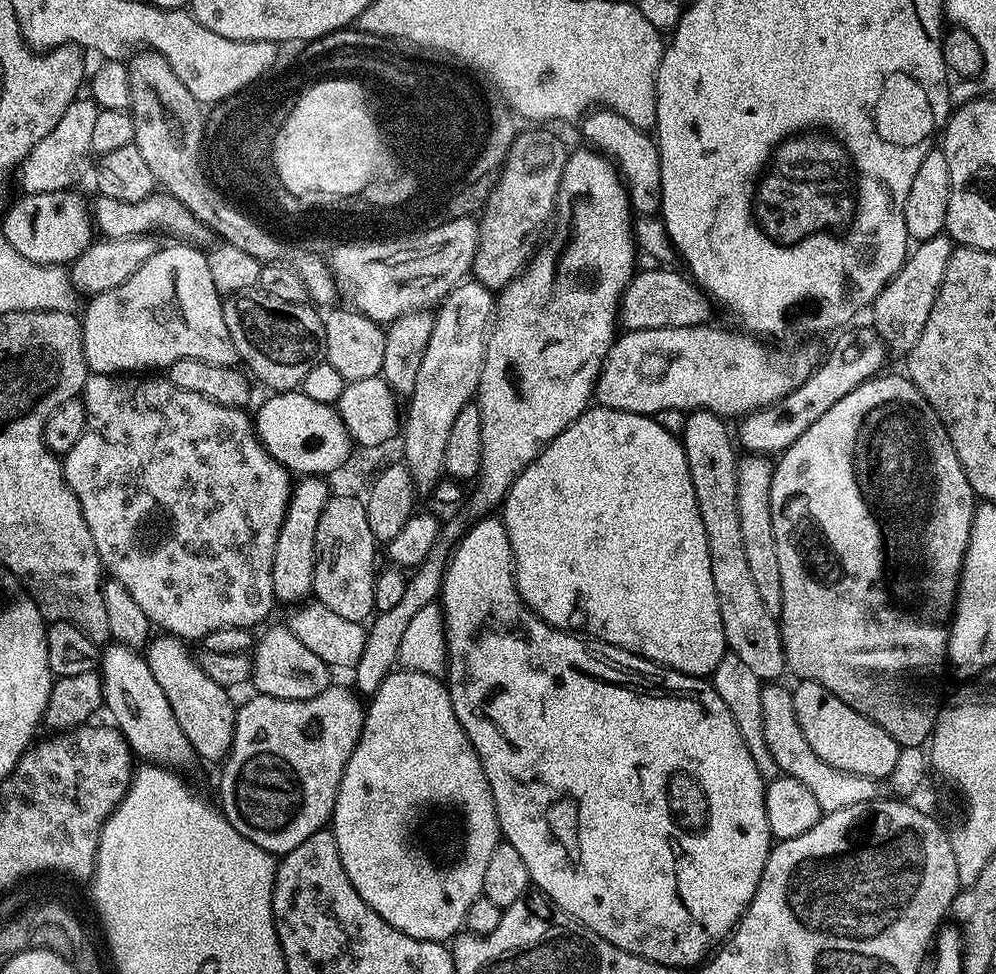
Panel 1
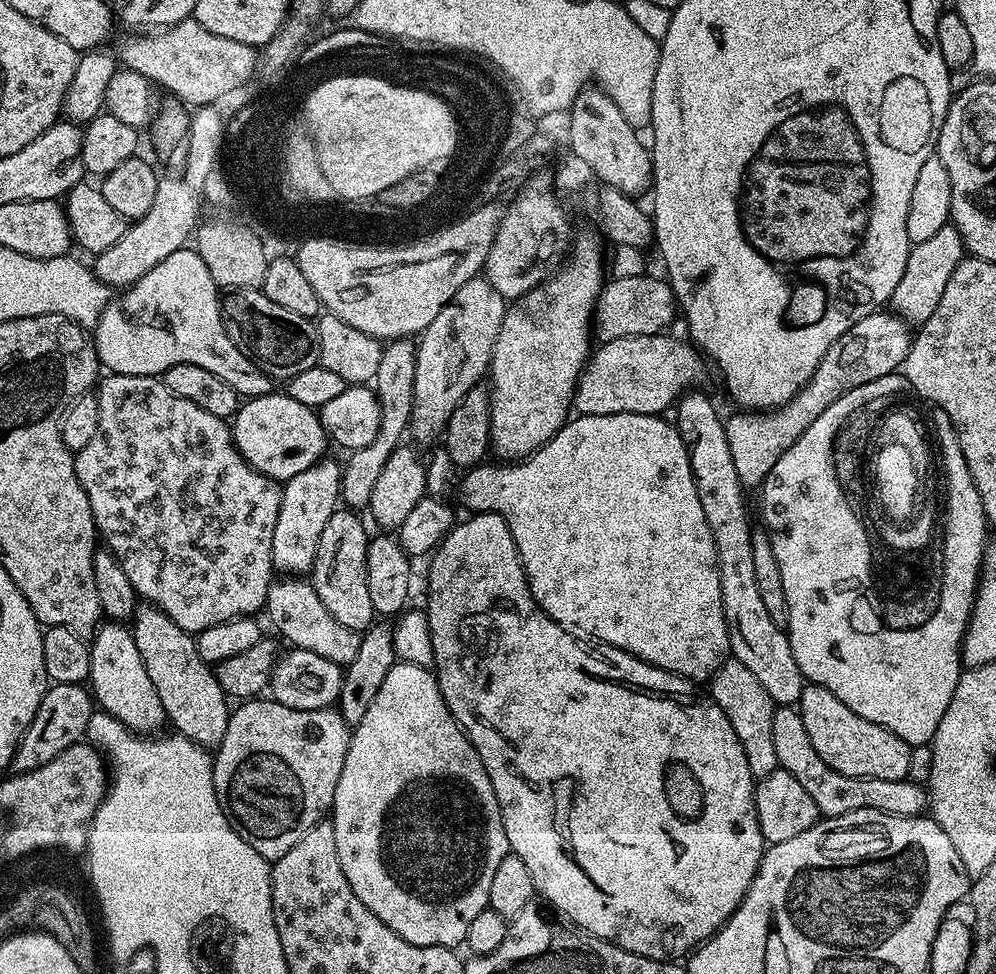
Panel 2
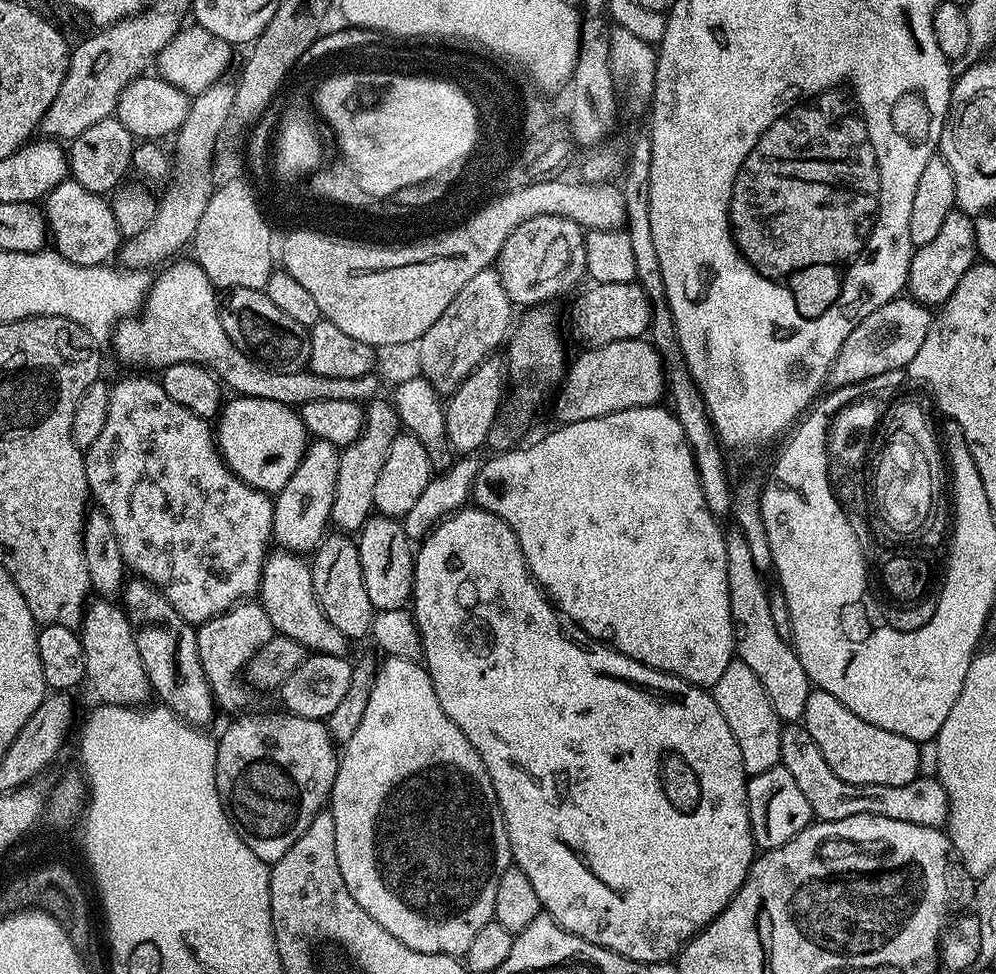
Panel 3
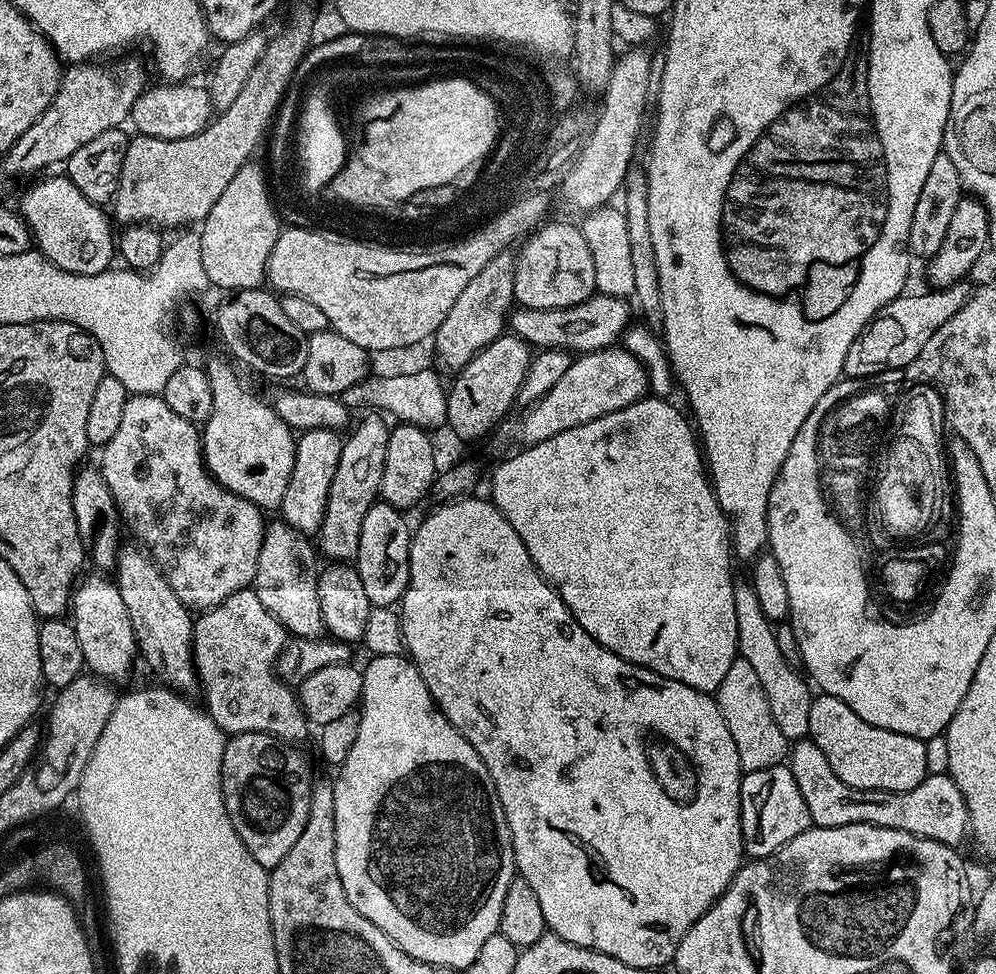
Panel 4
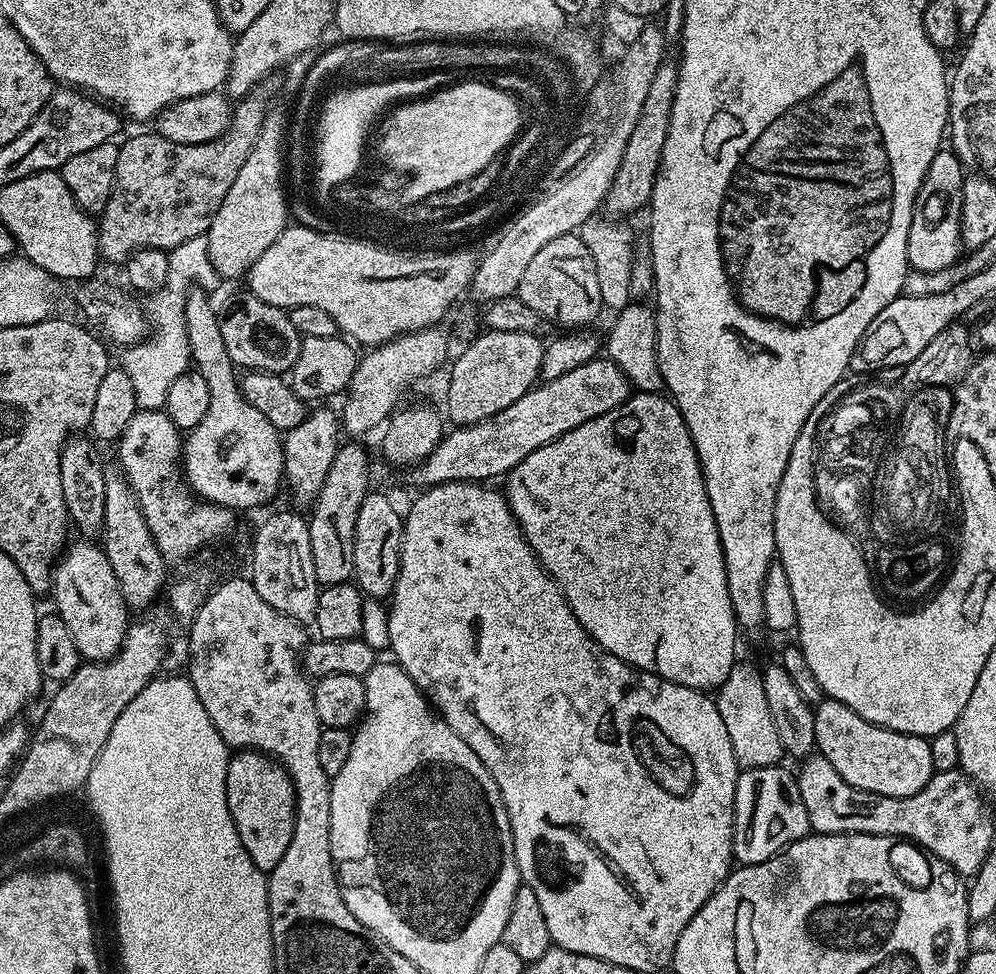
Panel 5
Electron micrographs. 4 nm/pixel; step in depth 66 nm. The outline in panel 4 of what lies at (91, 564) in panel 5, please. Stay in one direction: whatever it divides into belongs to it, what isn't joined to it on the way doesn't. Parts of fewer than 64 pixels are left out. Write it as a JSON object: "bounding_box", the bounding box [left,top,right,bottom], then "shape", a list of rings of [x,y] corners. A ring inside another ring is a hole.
{"bounding_box":[70,574,138,682],"shape":[[[104,574],[92,575],[96,576],[85,575],[72,589],[70,620],[82,642],[82,658],[87,671],[101,680],[117,682],[128,672],[128,656],[135,657],[138,652],[134,626],[130,624],[130,614],[126,614],[126,605],[122,603],[122,594],[118,594],[115,579]]]}

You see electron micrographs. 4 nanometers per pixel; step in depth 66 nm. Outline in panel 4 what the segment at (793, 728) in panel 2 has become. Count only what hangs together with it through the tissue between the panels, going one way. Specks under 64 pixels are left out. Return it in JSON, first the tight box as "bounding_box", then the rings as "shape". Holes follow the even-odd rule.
{"bounding_box":[786,738,969,846],"shape":[[[811,738],[797,740],[791,745],[786,767],[794,774],[794,782],[798,782],[798,790],[802,790],[802,798],[806,798],[806,810],[810,810],[810,818],[817,828],[874,824],[894,830],[906,830],[915,836],[953,846],[960,846],[963,840],[965,843],[969,835],[966,802],[956,783],[947,774],[929,774],[922,782],[918,782],[918,786],[914,786],[914,790],[905,792],[862,790],[846,786],[846,782],[842,782],[842,778],[838,778],[838,774],[830,770],[826,754],[818,750]]]}

